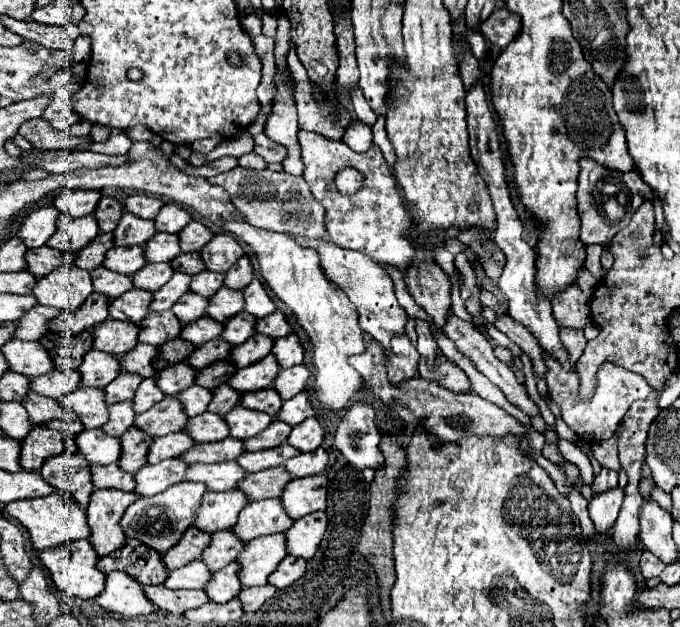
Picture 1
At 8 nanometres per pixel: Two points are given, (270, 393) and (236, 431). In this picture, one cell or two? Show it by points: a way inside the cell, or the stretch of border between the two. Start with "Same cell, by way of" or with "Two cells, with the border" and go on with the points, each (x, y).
Two cells, with the border (239, 405), (242, 405), (247, 409), (251, 408), (252, 410), (268, 413), (269, 415), (271, 415), (271, 417), (274, 418)

